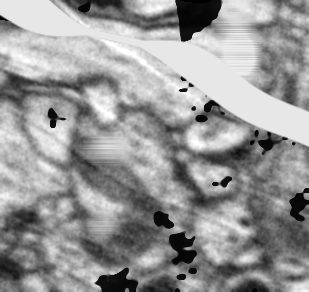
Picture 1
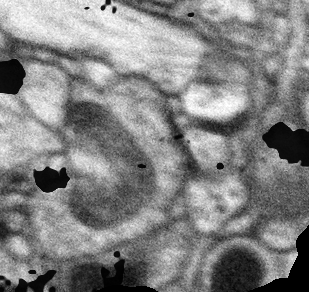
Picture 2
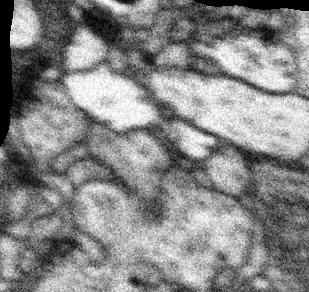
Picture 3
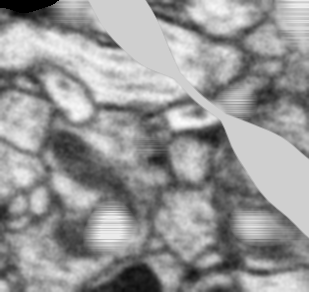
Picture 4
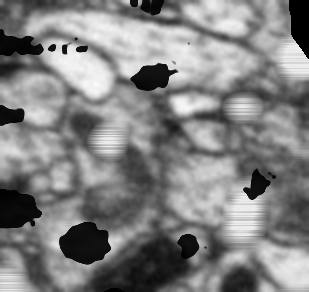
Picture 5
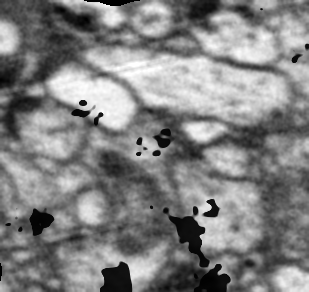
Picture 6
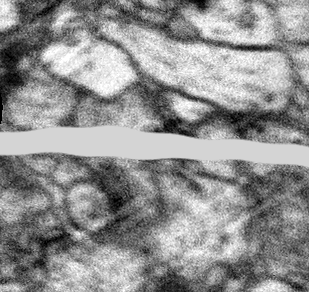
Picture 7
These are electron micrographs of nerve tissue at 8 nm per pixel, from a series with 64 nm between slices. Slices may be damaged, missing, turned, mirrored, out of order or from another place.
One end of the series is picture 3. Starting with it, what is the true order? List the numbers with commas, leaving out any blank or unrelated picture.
3, 7, 6, 5, 4, 1, 2

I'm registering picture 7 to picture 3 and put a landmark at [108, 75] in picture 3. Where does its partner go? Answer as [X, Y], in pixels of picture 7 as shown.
[90, 40]

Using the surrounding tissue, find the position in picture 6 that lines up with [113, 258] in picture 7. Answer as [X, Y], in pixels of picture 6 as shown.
[127, 255]

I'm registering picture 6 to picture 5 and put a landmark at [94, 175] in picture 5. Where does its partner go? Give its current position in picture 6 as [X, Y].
[118, 206]

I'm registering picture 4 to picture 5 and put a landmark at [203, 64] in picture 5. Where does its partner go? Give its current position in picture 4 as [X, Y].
[198, 73]

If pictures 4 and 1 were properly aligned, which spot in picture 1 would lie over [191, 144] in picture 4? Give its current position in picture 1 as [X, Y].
[209, 162]

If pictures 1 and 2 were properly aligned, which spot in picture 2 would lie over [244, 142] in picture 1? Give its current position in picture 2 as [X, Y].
[239, 112]

